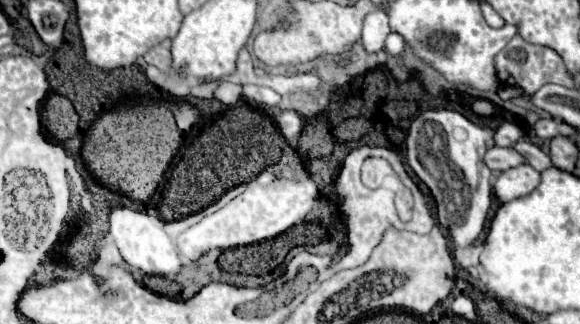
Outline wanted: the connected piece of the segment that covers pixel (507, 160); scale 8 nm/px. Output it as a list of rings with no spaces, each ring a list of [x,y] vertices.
[[[492,147],[488,149],[488,153],[484,155],[484,163],[492,169],[492,171],[508,171],[514,167],[520,167],[522,163],[526,163],[524,155],[520,155],[516,149],[500,149],[500,147]]]

